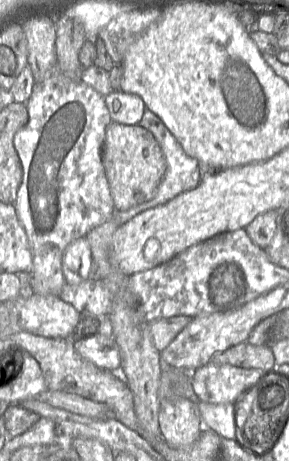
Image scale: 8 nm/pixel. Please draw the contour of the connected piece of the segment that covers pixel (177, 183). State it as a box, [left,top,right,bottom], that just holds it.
[110,108,201,223]

